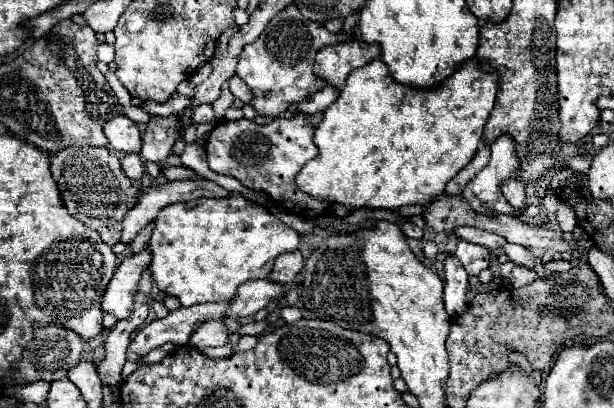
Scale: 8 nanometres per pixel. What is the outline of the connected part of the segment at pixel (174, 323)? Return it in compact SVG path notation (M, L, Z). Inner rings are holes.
M229 301L219 303L201 303L193 307L181 307L173 313L169 313L165 319L157 319L143 329L139 329L129 343L127 349L127 361L137 361L143 355L147 355L151 349L161 347L165 343L173 345L187 345L189 337L195 333L195 329L209 319L221 319L227 311Z

